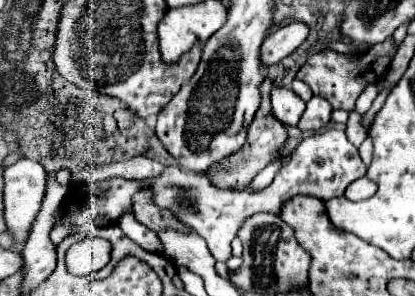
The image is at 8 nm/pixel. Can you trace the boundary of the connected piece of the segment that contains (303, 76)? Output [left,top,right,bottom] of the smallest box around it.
[297,38,395,112]

